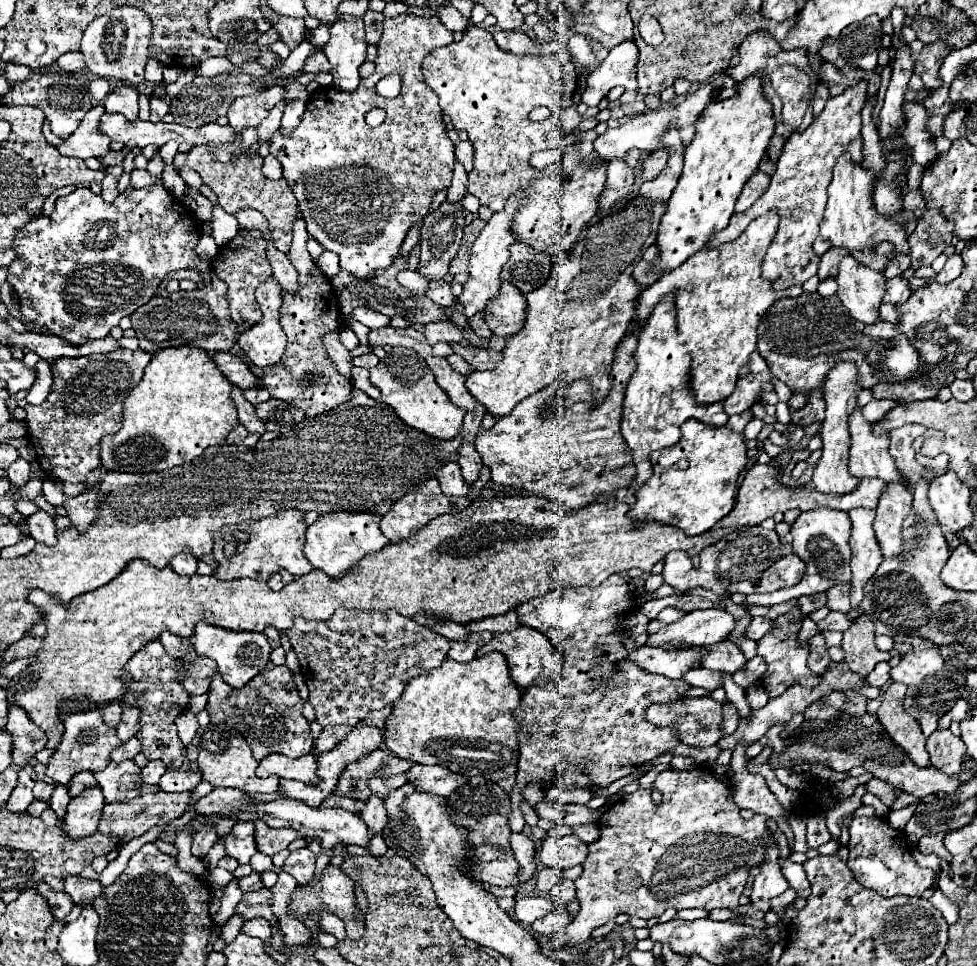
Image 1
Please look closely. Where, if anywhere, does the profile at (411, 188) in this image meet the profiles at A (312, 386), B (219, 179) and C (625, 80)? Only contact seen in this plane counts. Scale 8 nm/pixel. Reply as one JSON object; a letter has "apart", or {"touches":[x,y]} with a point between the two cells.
{"A":{"touches":[305,225]},"B":{"touches":[293,194]},"C":"apart"}

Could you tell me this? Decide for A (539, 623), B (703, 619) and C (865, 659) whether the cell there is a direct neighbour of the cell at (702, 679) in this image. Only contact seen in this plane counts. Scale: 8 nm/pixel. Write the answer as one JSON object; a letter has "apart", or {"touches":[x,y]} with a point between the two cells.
{"A":{"touches":[686,681]},"B":"apart","C":"apart"}

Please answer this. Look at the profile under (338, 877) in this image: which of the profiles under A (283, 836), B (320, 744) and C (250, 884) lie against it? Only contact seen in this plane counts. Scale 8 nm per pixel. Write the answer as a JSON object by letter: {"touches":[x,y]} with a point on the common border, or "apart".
{"A":"apart","B":"apart","C":"apart"}

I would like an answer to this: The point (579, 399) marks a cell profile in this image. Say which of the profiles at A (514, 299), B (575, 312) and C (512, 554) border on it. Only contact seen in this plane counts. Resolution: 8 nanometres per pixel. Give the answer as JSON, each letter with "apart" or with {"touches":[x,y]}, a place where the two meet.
{"A":"apart","B":{"touches":[574,382]},"C":{"touches":[552,508]}}

